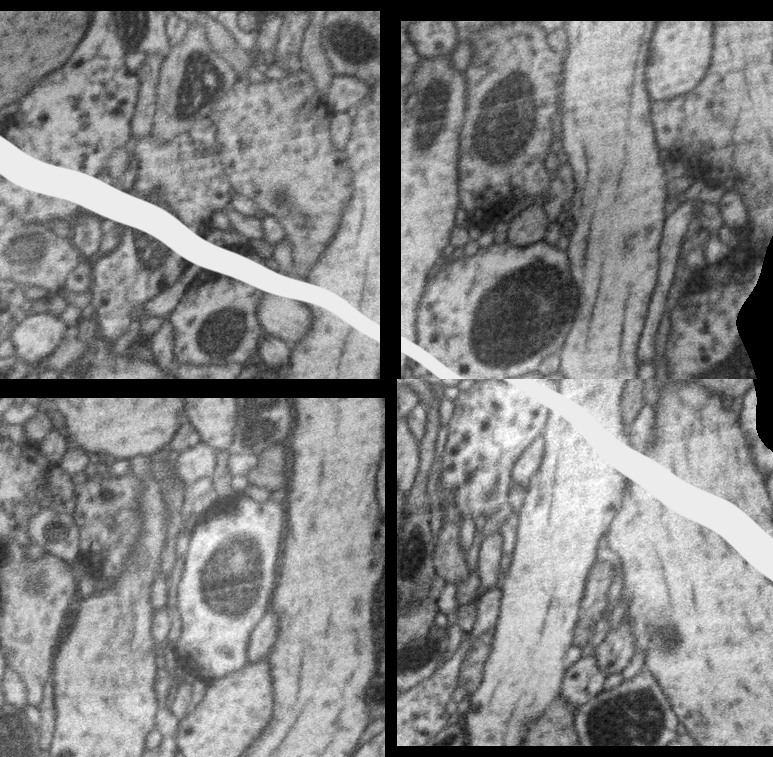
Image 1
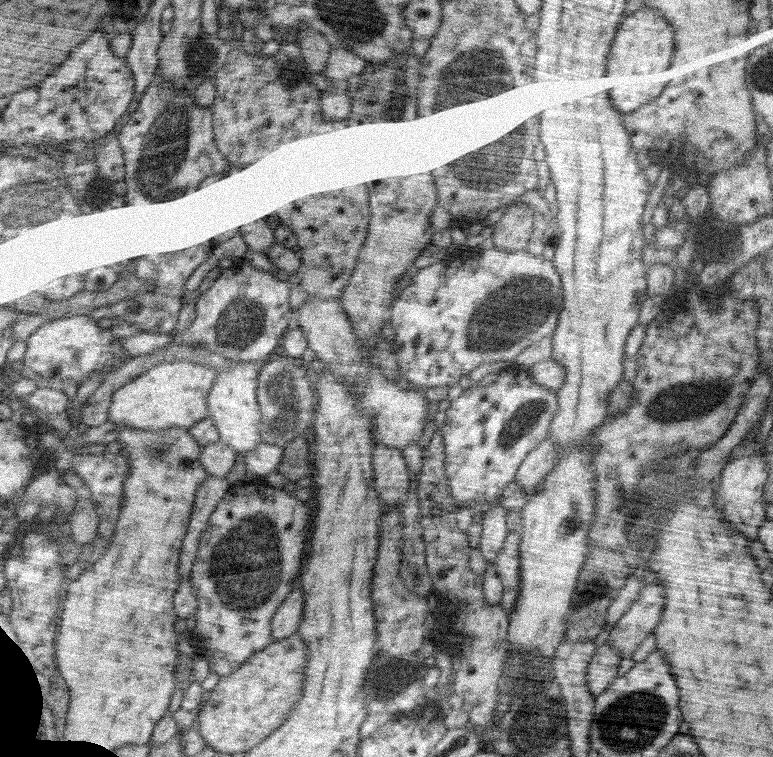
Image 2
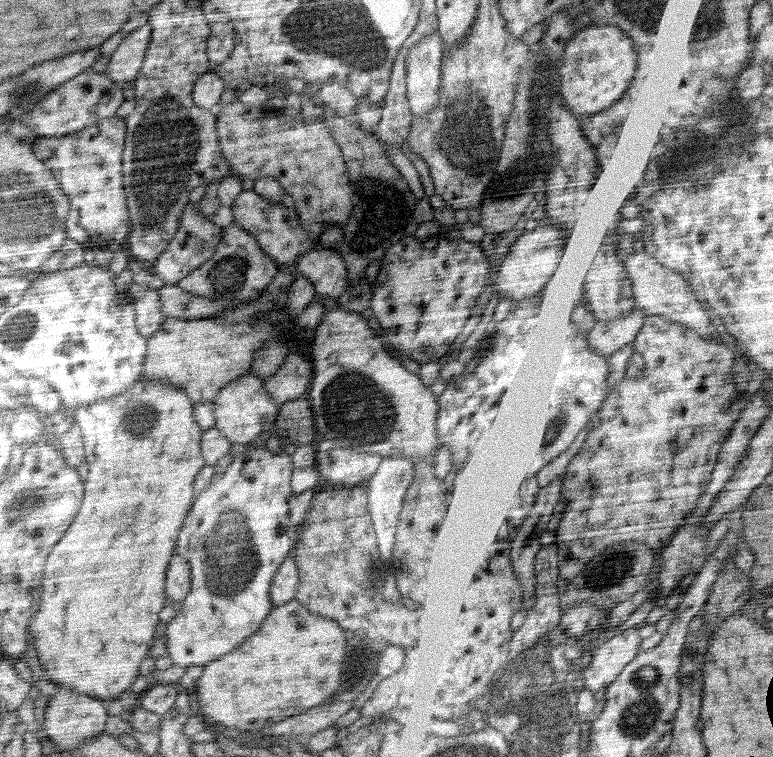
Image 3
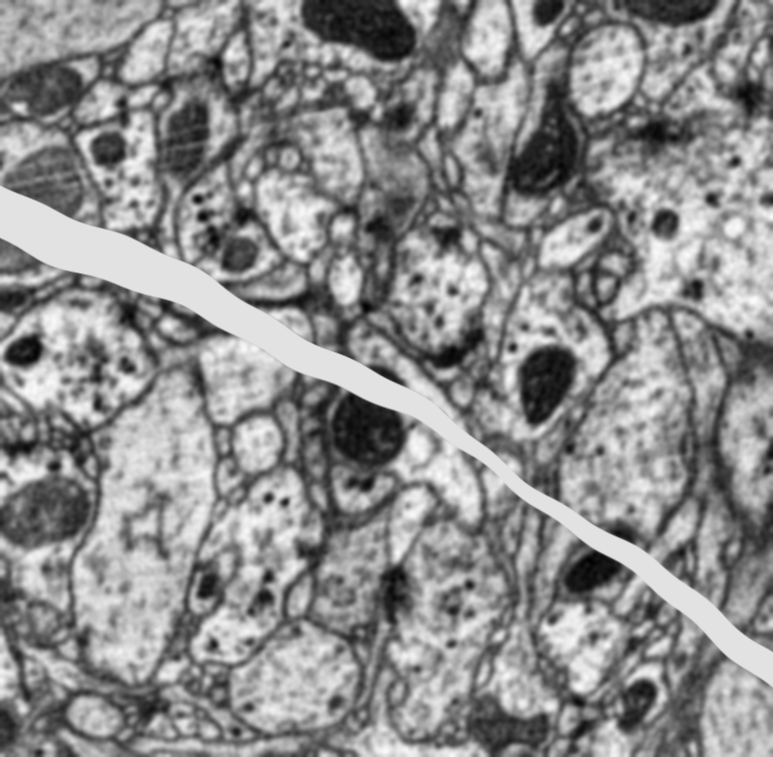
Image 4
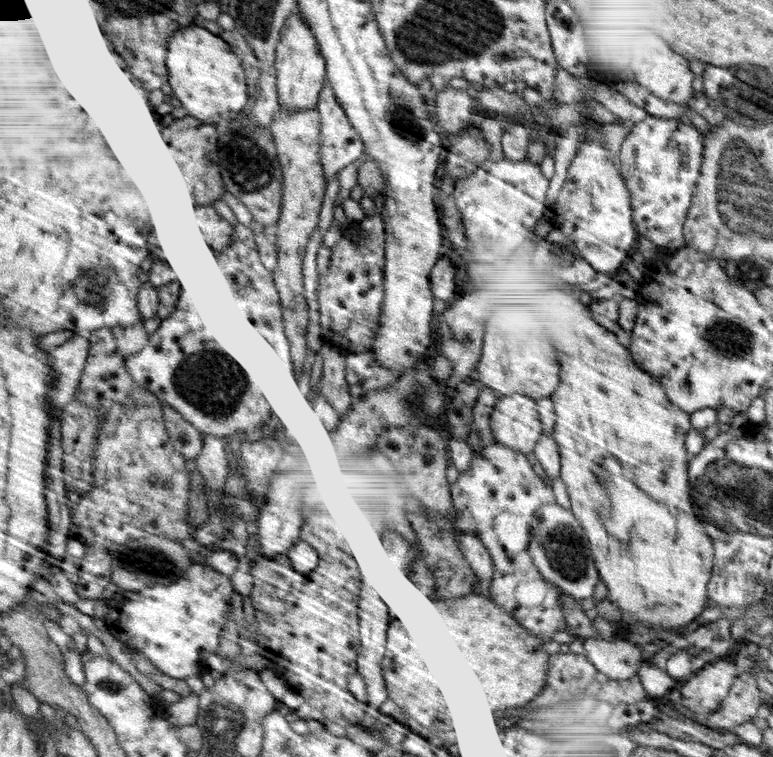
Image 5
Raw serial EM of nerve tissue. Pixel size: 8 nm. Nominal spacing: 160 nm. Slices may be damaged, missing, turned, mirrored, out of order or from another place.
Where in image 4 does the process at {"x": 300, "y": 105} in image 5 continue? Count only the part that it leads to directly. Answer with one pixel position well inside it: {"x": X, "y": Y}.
{"x": 487, "y": 39}

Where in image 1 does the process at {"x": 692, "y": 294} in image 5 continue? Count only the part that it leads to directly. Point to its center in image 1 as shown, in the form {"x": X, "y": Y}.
{"x": 35, "y": 339}

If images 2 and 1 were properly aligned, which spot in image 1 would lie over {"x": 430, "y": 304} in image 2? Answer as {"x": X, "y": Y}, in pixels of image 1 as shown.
{"x": 443, "y": 304}

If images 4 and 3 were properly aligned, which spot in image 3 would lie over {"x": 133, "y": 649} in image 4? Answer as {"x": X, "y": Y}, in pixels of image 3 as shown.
{"x": 111, "y": 637}

